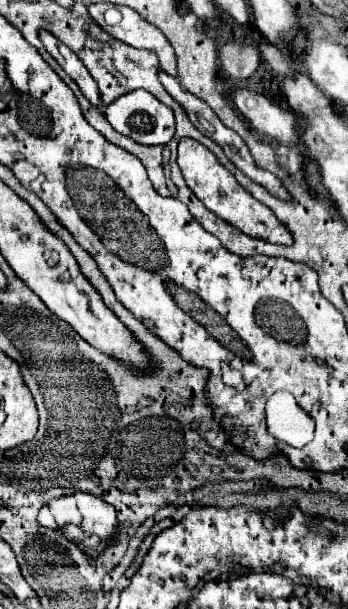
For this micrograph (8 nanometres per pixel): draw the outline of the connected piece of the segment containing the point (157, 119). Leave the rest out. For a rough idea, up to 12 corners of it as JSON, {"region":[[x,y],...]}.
{"region":[[145,90],[105,108],[117,132],[147,146],[175,134],[173,110]]}

